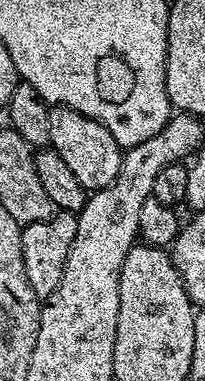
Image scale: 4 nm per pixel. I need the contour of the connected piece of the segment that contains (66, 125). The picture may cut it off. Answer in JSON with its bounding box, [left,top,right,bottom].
[48,106,122,190]

